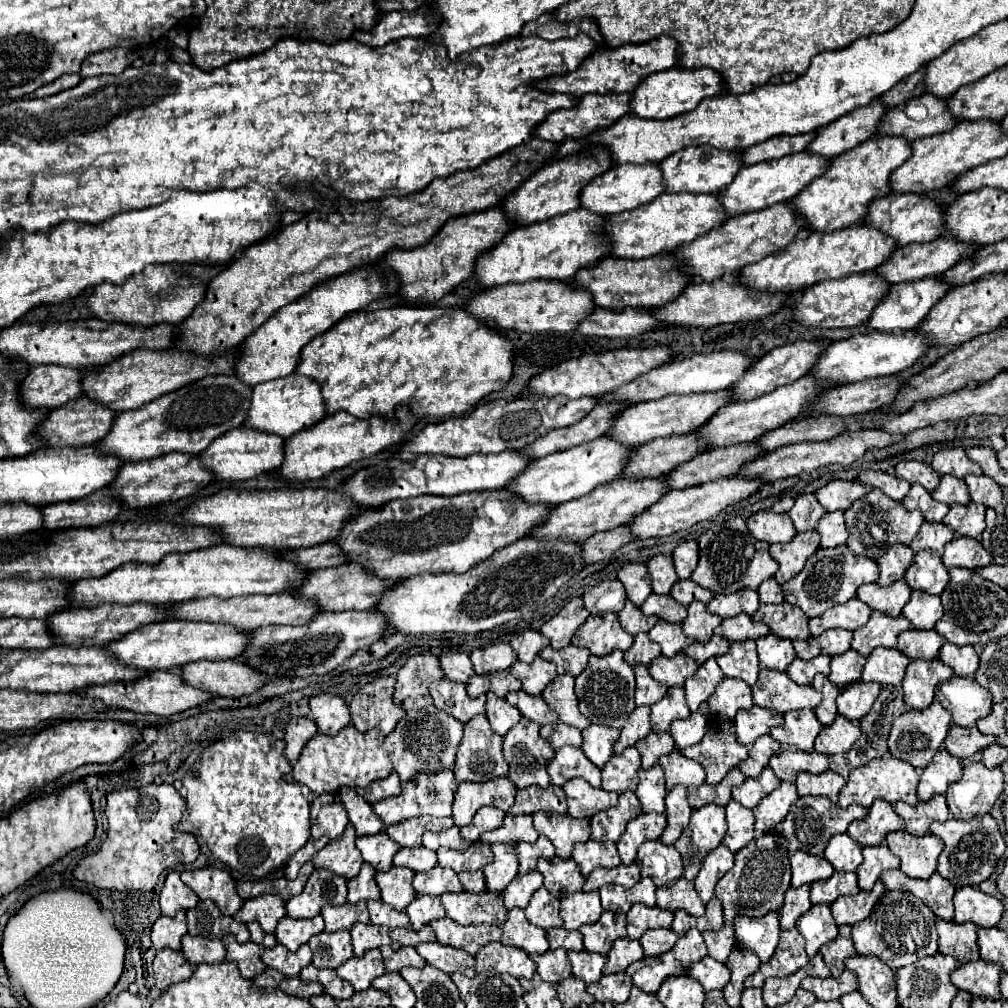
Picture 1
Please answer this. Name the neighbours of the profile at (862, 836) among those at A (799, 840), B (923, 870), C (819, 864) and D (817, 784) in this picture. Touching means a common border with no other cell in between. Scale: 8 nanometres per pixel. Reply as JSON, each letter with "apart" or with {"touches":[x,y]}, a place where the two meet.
{"A":{"touches":[857,819]},"B":{"touches":[892,831]},"C":"apart","D":"apart"}

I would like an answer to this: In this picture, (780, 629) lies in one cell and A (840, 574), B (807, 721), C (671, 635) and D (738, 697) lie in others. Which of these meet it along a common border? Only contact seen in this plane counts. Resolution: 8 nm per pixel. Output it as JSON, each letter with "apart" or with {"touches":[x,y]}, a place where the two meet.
{"A":{"touches":[798,607]},"B":"apart","C":"apart","D":"apart"}

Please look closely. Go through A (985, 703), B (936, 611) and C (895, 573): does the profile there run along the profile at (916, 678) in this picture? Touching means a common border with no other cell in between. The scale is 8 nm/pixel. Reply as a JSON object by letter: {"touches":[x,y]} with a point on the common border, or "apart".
{"A":{"touches":[938,686]},"B":"apart","C":"apart"}

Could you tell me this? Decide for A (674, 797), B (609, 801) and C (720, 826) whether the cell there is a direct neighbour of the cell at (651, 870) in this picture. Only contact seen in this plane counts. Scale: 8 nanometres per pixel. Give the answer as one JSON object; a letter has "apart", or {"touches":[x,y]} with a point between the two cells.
{"A":{"touches":[665,843]},"B":"apart","C":{"touches":[681,858]}}

